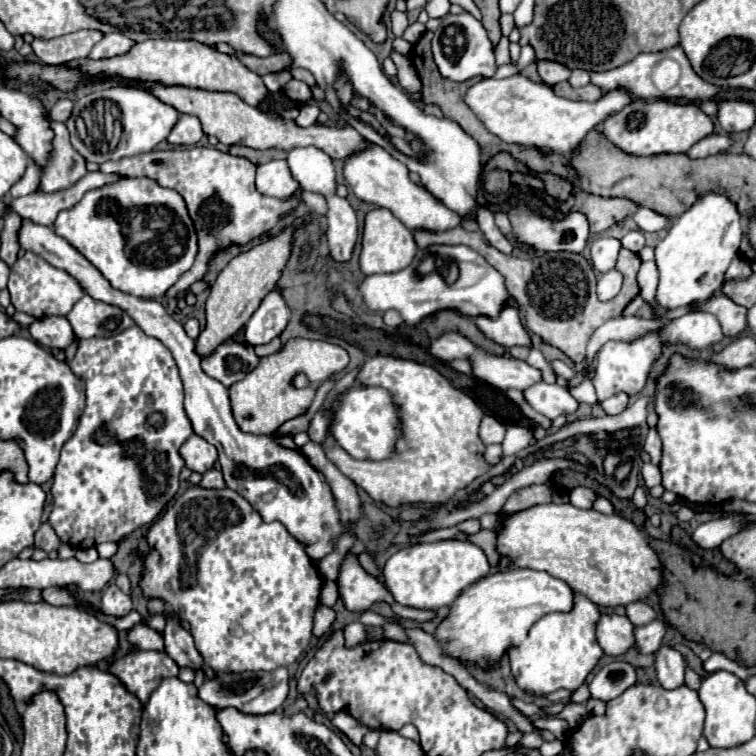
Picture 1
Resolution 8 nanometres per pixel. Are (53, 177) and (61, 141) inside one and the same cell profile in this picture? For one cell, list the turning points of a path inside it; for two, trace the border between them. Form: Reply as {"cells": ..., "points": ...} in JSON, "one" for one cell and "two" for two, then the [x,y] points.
{"cells":"one","points":[[59,159]]}

